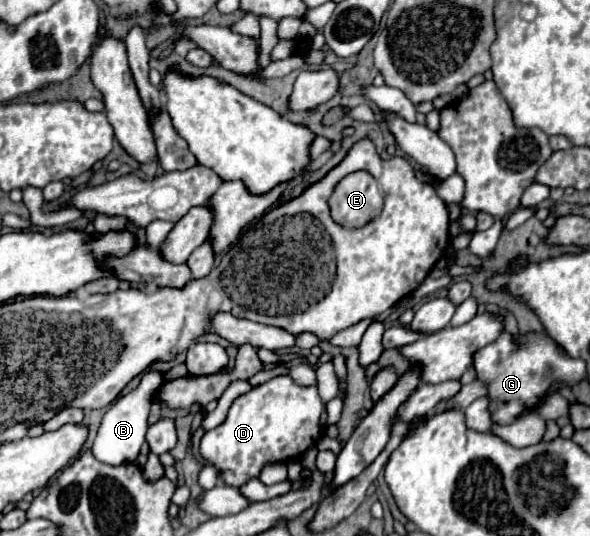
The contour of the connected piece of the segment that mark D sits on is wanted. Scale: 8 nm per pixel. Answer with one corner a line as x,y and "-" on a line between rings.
288,375
274,377
232,403
228,419
204,435
200,453
218,469
224,469
224,485
240,485
248,477
258,477
262,465
298,459
306,449
314,447
322,437
322,409
324,403
316,387
300,387

